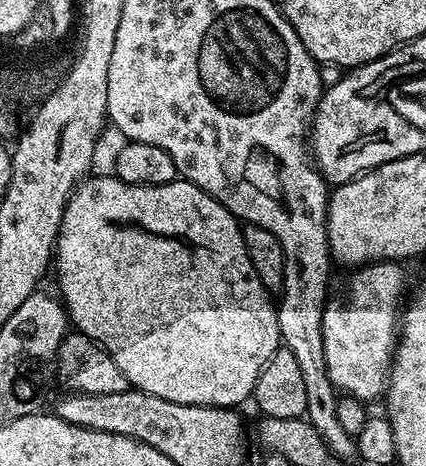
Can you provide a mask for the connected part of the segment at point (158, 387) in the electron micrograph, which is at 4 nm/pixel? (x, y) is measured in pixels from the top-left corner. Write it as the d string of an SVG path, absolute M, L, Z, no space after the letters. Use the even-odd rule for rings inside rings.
M112 173L95 175L82 179L73 188L57 234L55 271L57 267L57 283L61 286L59 295L63 300L68 322L72 326L74 323L77 326L74 328L80 334L94 339L109 354L111 361L119 365L123 377L127 377L130 388L163 397L163 401L175 401L183 405L236 408L237 403L252 396L255 381L259 381L259 373L263 373L267 361L271 361L277 348L282 346L277 308L263 281L259 281L259 273L255 273L251 257L247 257L247 245L243 245L241 232L242 224L222 203L215 201L215 197L180 177L172 179L167 185L131 185Z

